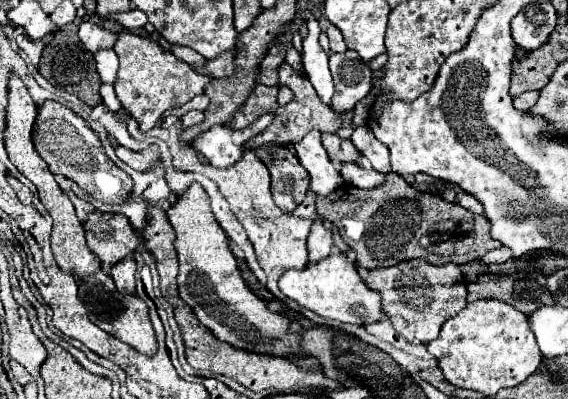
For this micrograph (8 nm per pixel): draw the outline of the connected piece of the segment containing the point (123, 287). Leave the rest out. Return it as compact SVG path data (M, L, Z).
M126 257L124 261L120 261L112 267L112 279L114 279L118 291L124 295L136 293L136 277L134 275L136 275L136 263L132 257Z

